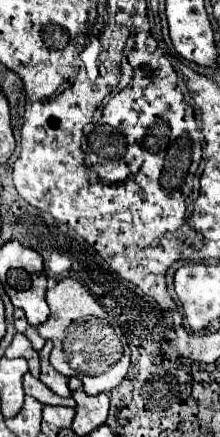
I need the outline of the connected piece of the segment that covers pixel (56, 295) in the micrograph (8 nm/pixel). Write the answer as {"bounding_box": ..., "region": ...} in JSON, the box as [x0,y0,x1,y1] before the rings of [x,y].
{"bounding_box":[39,277,109,377],"region":[[[67,277],[61,279],[55,287],[51,287],[47,291],[47,305],[51,309],[49,319],[39,325],[39,333],[43,339],[51,339],[53,341],[53,351],[51,351],[51,365],[65,377],[73,377],[73,365],[69,365],[69,361],[65,361],[65,349],[61,349],[61,341],[65,341],[65,329],[69,329],[69,325],[73,325],[73,321],[85,321],[85,317],[109,317],[107,311],[101,309],[101,305],[91,297],[91,293],[75,279]]]}

